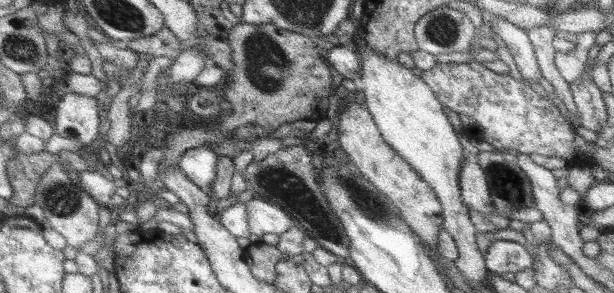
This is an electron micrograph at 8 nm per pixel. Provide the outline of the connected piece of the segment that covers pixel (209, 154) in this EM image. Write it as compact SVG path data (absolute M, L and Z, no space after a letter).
M203 146L202 148L190 149L178 165L192 181L202 188L204 193L210 194L211 185L217 179L217 163L216 153Z

